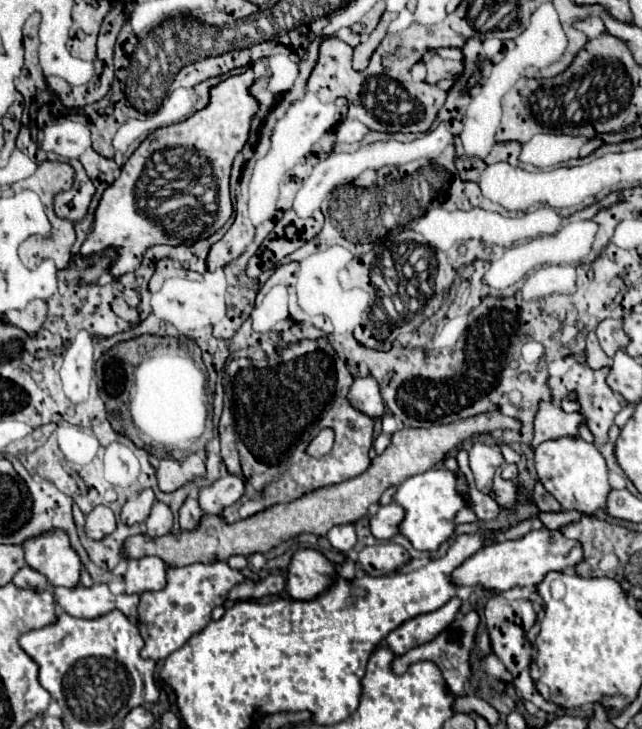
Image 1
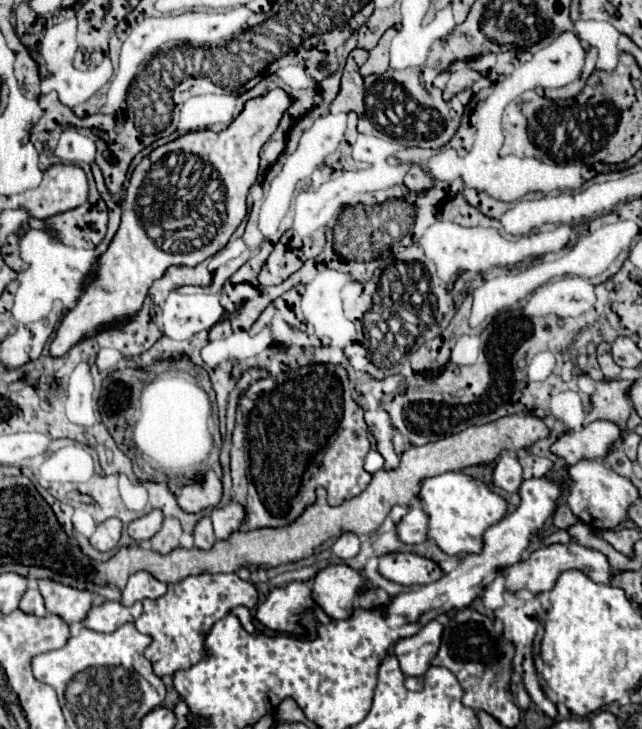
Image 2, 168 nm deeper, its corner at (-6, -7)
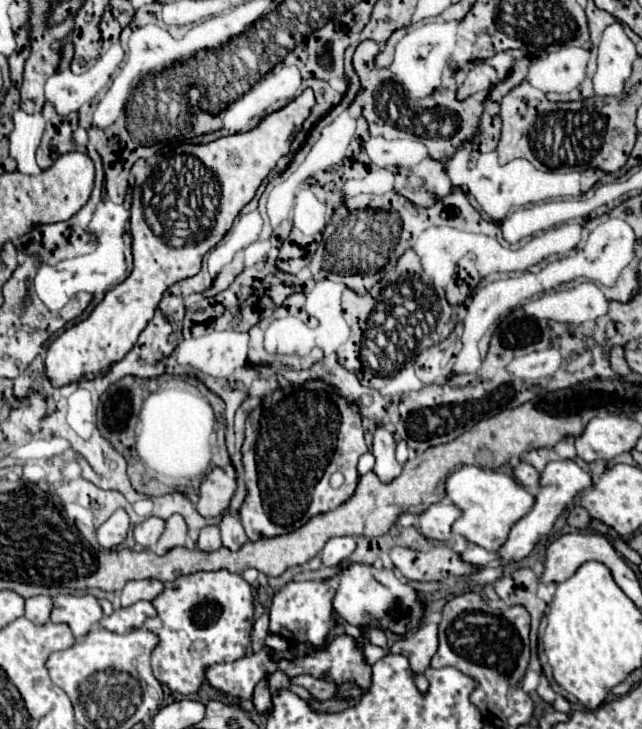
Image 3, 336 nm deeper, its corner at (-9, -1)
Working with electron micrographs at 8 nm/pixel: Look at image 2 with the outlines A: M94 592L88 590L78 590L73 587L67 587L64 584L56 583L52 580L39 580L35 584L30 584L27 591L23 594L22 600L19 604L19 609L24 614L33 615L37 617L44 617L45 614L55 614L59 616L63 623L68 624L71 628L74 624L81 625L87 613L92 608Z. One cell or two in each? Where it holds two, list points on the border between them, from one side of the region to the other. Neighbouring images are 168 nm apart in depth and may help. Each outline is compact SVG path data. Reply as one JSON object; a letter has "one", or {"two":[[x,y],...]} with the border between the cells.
{"A":{"two":[[35,584],[43,599],[44,608],[47,613]]}}

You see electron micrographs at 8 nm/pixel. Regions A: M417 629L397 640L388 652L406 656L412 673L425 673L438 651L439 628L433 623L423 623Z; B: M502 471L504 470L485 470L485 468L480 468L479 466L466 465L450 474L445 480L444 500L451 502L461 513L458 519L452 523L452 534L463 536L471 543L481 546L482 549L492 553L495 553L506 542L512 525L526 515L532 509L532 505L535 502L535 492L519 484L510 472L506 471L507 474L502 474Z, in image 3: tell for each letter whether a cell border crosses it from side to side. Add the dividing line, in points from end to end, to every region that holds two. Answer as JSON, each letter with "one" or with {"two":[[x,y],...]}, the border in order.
{"A":"one","B":"one"}

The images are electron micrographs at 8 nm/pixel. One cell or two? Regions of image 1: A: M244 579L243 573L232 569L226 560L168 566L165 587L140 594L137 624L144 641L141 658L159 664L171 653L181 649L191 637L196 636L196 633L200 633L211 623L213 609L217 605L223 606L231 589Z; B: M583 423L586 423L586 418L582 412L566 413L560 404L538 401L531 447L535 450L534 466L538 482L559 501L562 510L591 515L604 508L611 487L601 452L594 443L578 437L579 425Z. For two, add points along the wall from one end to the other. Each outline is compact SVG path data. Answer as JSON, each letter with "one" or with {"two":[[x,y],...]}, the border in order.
{"A":"one","B":{"two":[[577,436],[566,434],[556,438],[549,438],[541,442],[534,449]]}}

